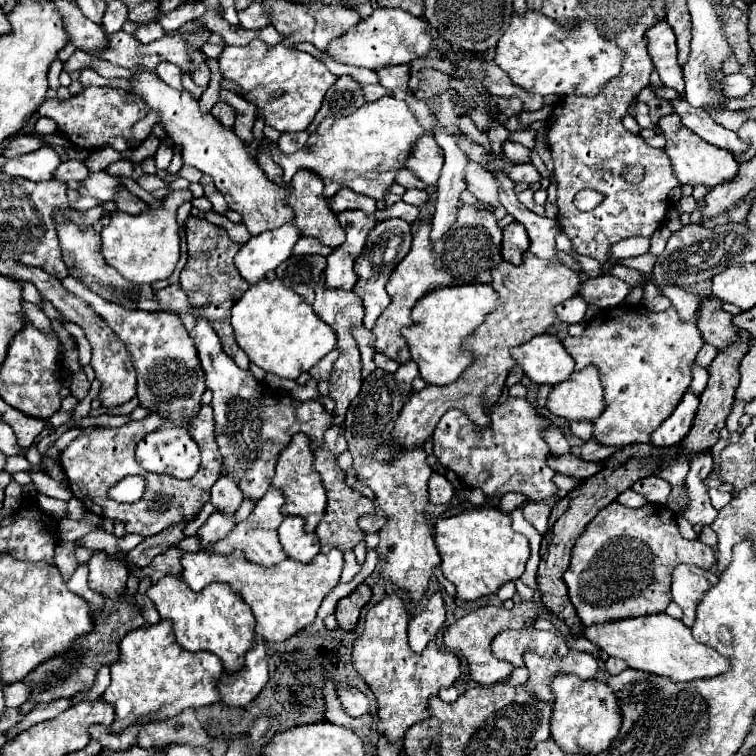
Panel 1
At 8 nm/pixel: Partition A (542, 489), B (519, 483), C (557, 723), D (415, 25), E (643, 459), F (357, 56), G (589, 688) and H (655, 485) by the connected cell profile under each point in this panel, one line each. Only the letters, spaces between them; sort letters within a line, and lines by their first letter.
A B
C G
D F
E
H

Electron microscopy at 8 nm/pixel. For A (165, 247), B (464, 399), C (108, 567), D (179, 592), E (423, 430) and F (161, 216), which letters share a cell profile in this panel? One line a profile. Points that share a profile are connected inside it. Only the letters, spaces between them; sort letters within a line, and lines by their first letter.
A F
B E
C
D

